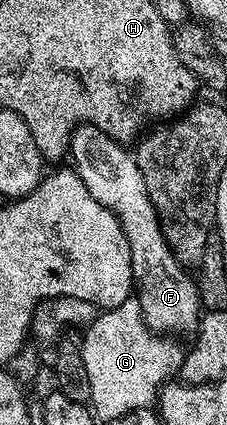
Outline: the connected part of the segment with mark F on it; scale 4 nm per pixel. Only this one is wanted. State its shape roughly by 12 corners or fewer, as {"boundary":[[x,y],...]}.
{"boundary":[[84,123],[72,168],[131,247],[150,329],[192,334],[197,282],[170,251],[137,158]]}

